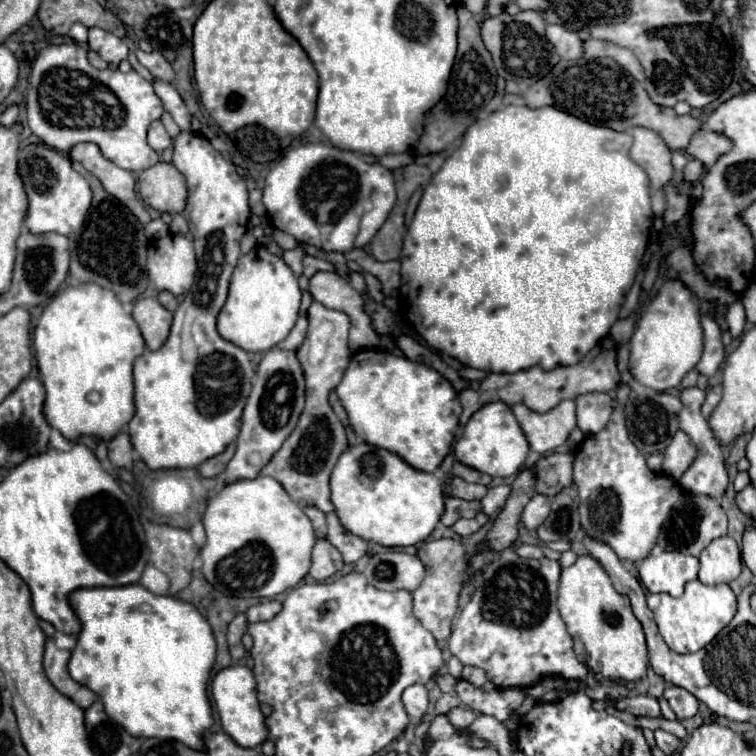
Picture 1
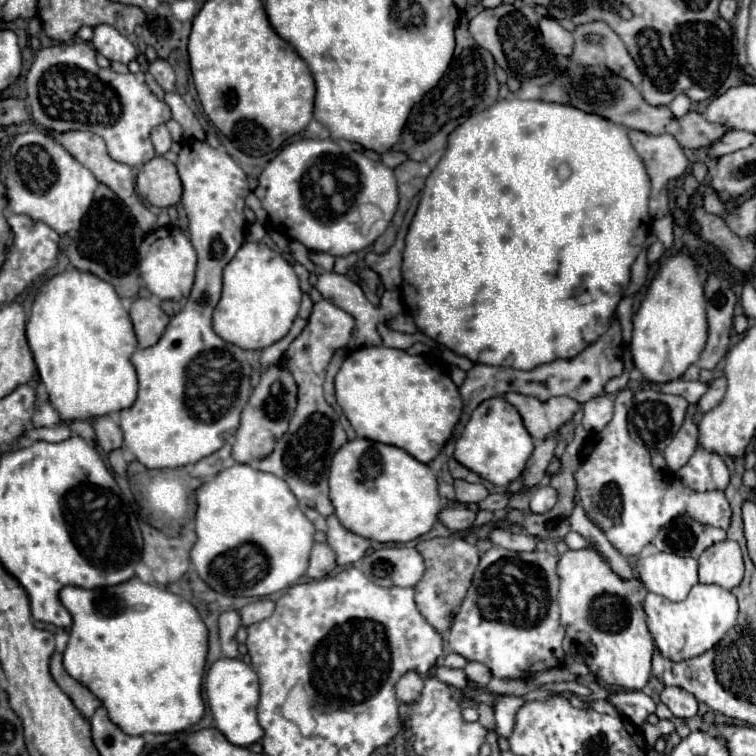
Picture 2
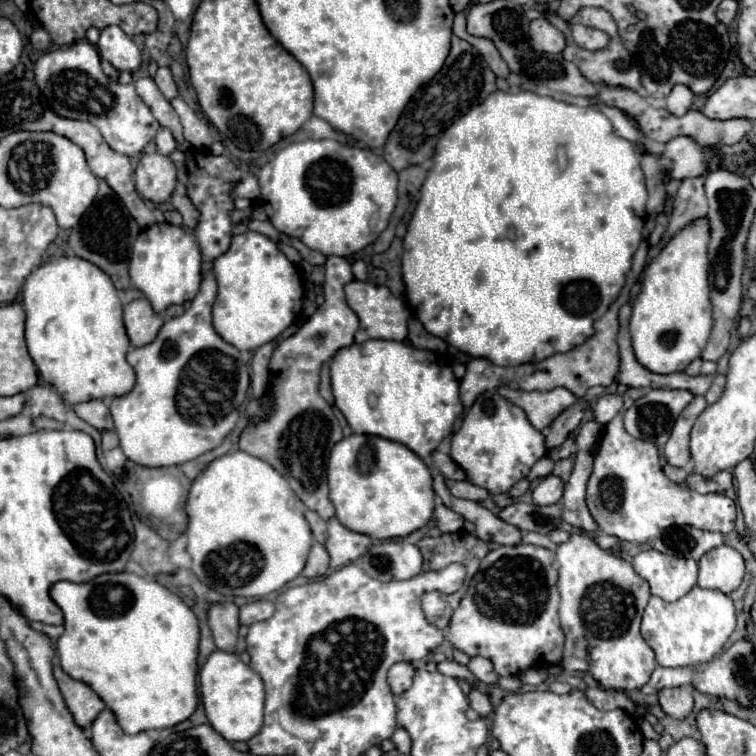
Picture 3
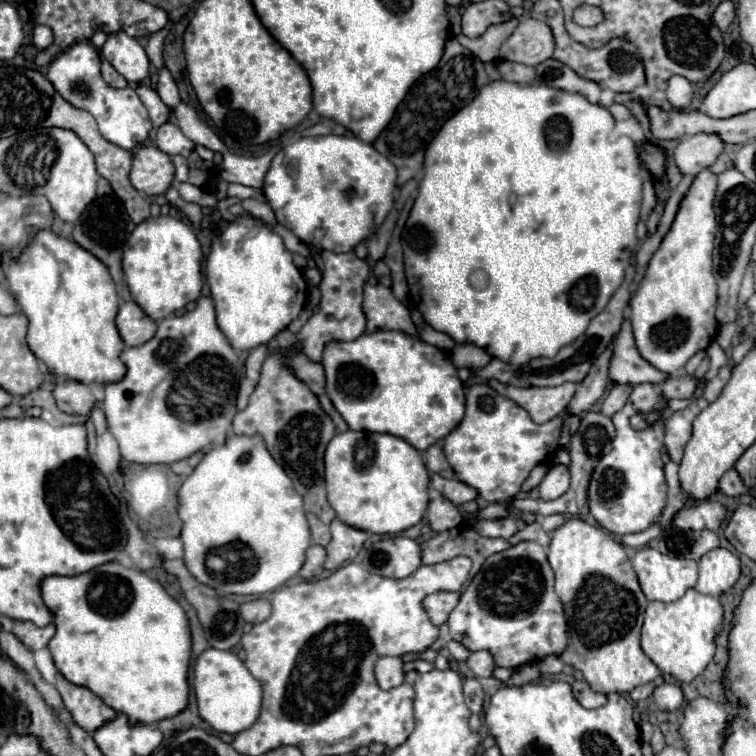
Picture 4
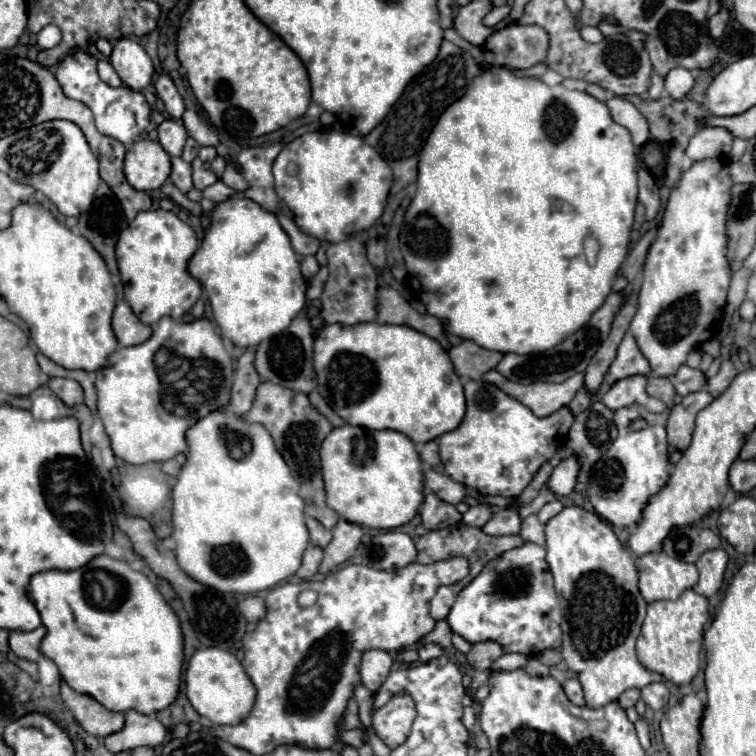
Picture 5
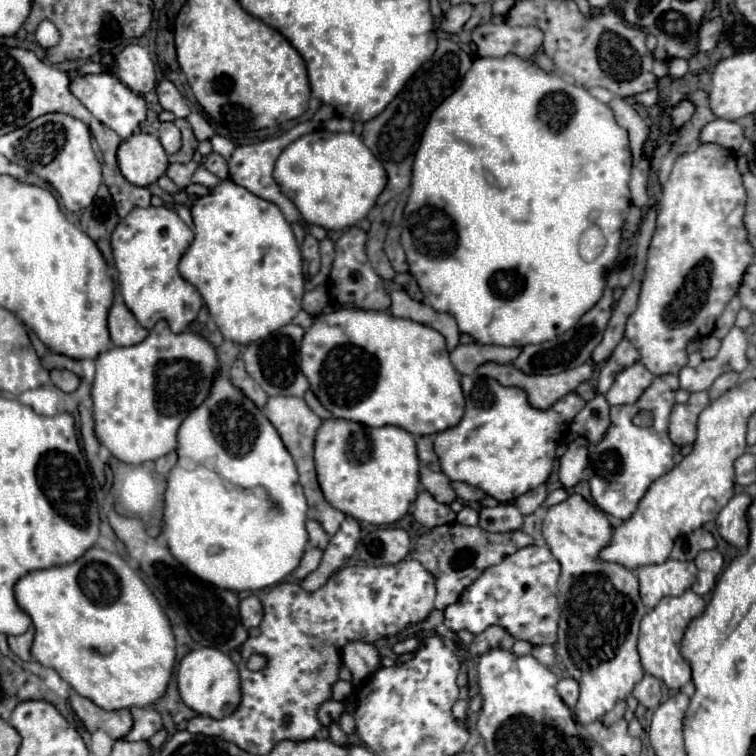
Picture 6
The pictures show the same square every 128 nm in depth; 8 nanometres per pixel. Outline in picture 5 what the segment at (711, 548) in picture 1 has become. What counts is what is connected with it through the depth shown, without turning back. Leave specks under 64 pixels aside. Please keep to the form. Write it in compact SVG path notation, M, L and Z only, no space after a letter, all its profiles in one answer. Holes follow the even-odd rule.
M722 548L704 552L704 556L700 556L700 560L696 562L696 568L700 572L700 580L694 586L694 592L702 594L706 598L714 596L724 584L726 566L728 566L728 554Z

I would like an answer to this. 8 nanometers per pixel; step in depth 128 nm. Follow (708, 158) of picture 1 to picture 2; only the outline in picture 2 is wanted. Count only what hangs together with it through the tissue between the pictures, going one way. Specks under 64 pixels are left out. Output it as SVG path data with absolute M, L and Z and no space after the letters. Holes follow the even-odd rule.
M732 130L726 132L724 136L720 136L718 140L714 140L708 148L708 158L720 158L724 154L736 152L740 148L746 148L748 144L752 144L754 136L750 132L742 132L742 130Z

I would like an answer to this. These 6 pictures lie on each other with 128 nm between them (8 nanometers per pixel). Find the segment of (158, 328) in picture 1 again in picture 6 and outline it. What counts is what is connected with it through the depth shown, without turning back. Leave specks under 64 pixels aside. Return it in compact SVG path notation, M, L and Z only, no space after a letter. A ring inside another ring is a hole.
M114 304L108 316L108 330L114 346L134 346L142 342L148 336L148 330L144 330L132 312L128 312L126 304Z

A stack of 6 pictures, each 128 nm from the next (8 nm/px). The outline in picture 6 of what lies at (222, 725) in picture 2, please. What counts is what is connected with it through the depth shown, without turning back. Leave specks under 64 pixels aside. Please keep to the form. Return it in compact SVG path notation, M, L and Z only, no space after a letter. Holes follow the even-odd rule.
M198 648L188 652L178 666L178 690L186 706L210 718L226 718L240 706L240 676L232 658L216 648Z

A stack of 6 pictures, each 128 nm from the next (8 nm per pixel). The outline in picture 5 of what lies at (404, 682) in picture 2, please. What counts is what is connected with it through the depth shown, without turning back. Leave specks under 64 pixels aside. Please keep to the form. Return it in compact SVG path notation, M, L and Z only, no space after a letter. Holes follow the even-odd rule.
M368 650L364 656L362 656L362 668L360 668L360 674L362 674L362 684L372 690L372 692L378 692L378 688L384 684L390 668L392 668L392 662L394 658L384 652L384 650Z

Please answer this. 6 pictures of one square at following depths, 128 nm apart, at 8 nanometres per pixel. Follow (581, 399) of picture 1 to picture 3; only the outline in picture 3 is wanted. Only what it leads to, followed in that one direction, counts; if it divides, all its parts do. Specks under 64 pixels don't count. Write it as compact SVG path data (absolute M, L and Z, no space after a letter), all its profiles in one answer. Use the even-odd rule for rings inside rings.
M604 394L592 406L594 420L598 424L606 426L620 412L620 408L622 408L622 396L618 396L618 394Z

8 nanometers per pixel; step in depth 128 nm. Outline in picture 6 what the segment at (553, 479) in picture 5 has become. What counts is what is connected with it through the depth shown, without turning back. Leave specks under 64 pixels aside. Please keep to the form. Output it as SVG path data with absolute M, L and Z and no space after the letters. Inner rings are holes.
M576 438L574 442L568 444L568 450L560 458L558 478L566 490L574 488L580 482L584 468L586 468L586 462L588 462L586 452L588 452L588 442L584 438Z

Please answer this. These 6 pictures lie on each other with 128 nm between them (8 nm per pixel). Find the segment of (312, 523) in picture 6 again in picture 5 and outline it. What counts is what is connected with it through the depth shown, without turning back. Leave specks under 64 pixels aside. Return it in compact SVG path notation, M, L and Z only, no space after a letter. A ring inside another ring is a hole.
M306 518L306 526L308 526L308 530L310 530L310 542L314 544L314 546L320 546L320 548L324 548L324 546L328 546L328 542L332 540L332 532L330 530L326 530L318 520L314 520L314 518Z

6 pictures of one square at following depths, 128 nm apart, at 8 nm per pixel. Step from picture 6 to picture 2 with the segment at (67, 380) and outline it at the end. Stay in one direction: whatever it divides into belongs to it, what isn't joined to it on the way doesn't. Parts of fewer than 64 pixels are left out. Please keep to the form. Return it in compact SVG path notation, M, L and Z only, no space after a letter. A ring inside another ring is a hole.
M102 416L100 420L92 422L92 426L96 430L98 444L104 450L104 454L110 454L112 450L122 448L124 438L122 438L122 430L120 430L120 426L118 426L114 416Z

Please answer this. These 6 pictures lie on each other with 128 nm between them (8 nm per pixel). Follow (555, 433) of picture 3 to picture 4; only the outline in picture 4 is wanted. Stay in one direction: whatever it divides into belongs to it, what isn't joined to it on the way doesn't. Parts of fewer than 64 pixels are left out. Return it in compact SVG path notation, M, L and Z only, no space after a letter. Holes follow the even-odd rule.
M608 346L592 364L588 376L582 380L582 384L576 388L574 398L566 406L566 414L582 414L586 412L604 392L608 386L608 364L612 358L612 346Z

